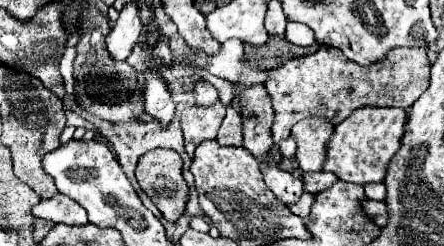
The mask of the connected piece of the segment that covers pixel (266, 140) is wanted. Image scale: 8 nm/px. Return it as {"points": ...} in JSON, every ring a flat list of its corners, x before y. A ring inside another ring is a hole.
{"points":[[253,86,243,94,247,102,251,102,251,118,243,124,243,148,247,148,259,162,269,162,269,152,273,148,271,126,273,126,273,106,271,98,267,98,267,90,263,86]]}

